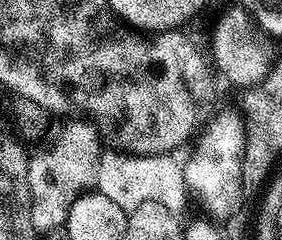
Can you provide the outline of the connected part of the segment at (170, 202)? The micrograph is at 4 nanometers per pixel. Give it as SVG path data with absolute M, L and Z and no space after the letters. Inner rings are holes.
M112 147L106 148L99 159L99 175L96 192L107 195L107 199L119 203L119 207L131 210L143 203L161 203L172 213L180 214L187 201L185 170L182 162L173 155L141 157L137 153L123 153Z

